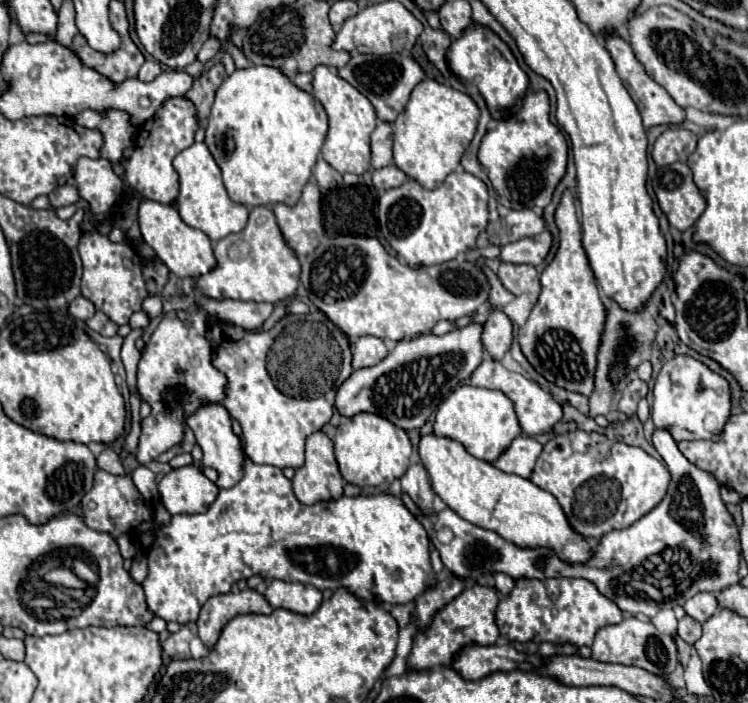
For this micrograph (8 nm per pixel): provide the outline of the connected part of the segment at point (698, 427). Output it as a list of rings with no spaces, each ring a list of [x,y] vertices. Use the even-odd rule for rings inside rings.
[[[680,354],[664,364],[654,384],[652,420],[656,428],[672,432],[676,442],[682,440],[718,440],[732,412],[732,392],[728,380],[712,372],[700,360]]]

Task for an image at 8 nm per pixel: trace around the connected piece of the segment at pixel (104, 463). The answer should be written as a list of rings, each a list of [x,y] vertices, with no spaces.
[[[104,448],[102,454],[96,458],[98,460],[98,468],[102,468],[104,472],[110,472],[110,474],[120,474],[120,476],[126,474],[122,462],[118,460],[118,454],[112,450],[112,448]]]

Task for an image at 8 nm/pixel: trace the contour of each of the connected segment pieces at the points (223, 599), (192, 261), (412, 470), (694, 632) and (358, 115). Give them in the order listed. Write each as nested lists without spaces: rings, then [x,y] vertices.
[[[240,590],[236,594],[218,594],[212,596],[198,618],[198,636],[206,648],[212,648],[218,642],[218,636],[228,620],[238,614],[270,614],[272,606],[256,590]]]
[[[144,200],[140,204],[140,210],[138,210],[138,222],[140,222],[140,230],[142,230],[146,244],[156,252],[156,256],[176,276],[198,278],[198,276],[208,274],[216,268],[212,242],[208,240],[208,236],[204,232],[184,224],[184,220],[180,218],[176,208],[166,206],[166,204],[158,204],[158,202],[152,202],[152,200]]]
[[[412,464],[406,474],[400,478],[402,492],[406,492],[416,506],[422,510],[432,510],[432,500],[434,500],[434,490],[428,480],[428,472],[422,464]]]
[[[684,616],[682,620],[680,620],[680,624],[678,624],[678,636],[684,640],[684,642],[688,642],[688,644],[694,644],[698,638],[700,638],[700,622],[696,622],[696,620],[692,620],[690,616]]]
[[[318,66],[314,70],[314,98],[324,106],[328,114],[328,134],[322,144],[322,158],[336,168],[340,174],[352,172],[362,176],[370,170],[370,134],[378,124],[376,110],[370,100],[360,94],[352,84],[338,76],[336,70],[328,66]]]

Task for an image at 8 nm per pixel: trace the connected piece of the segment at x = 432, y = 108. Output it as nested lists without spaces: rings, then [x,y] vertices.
[[[422,80],[394,122],[394,164],[424,188],[440,186],[460,164],[464,150],[474,138],[478,118],[478,104],[468,94],[436,80]]]

